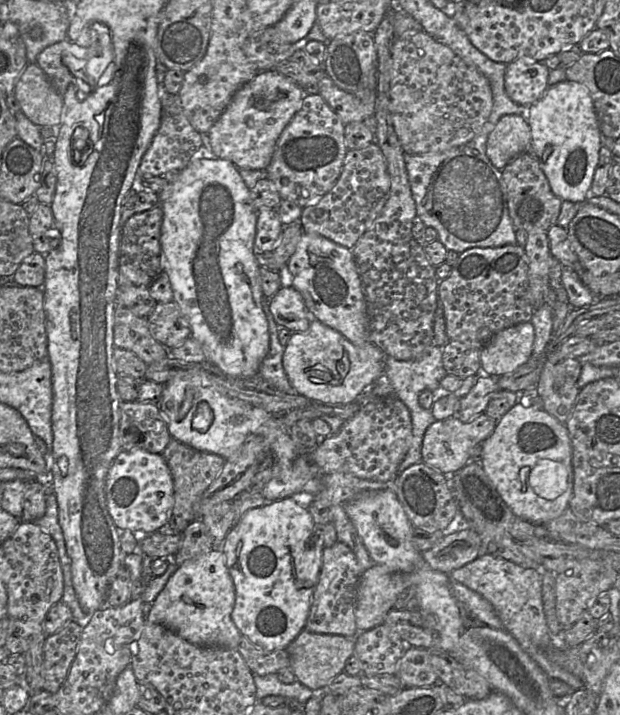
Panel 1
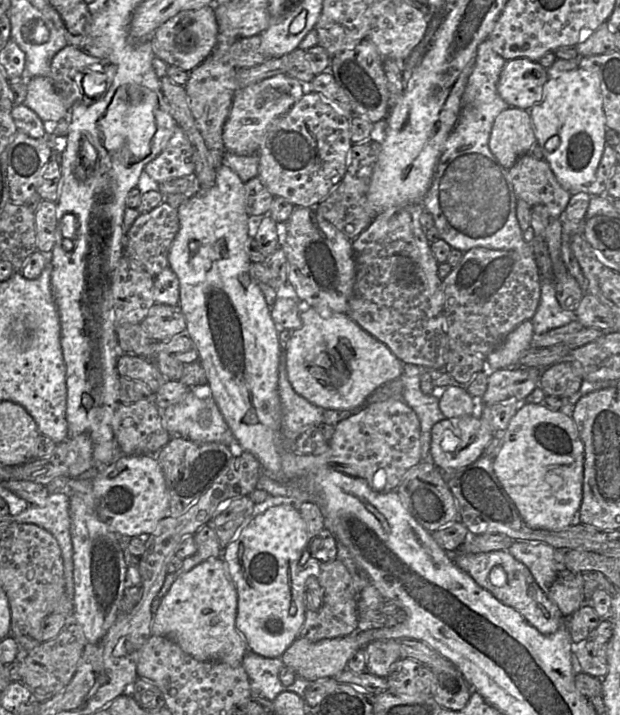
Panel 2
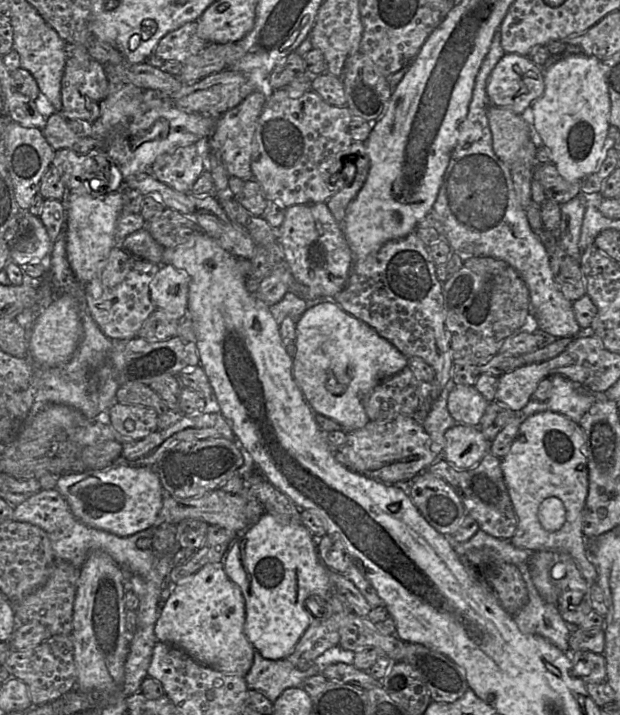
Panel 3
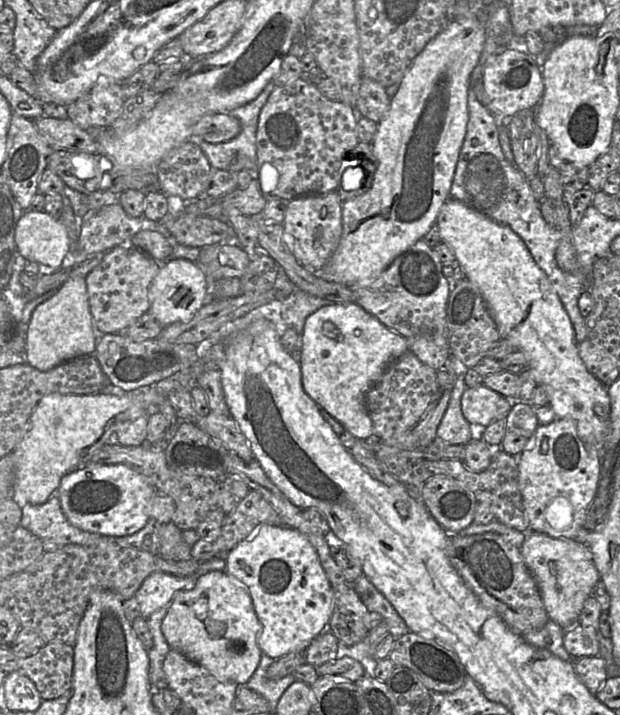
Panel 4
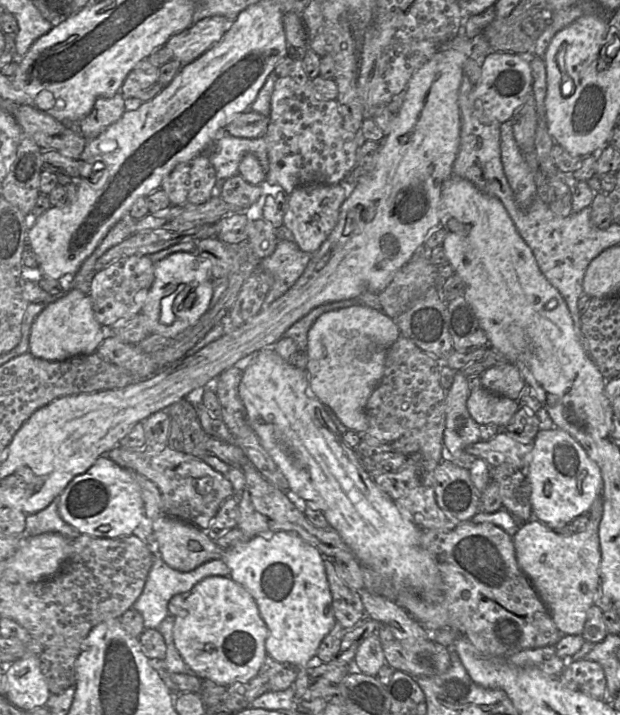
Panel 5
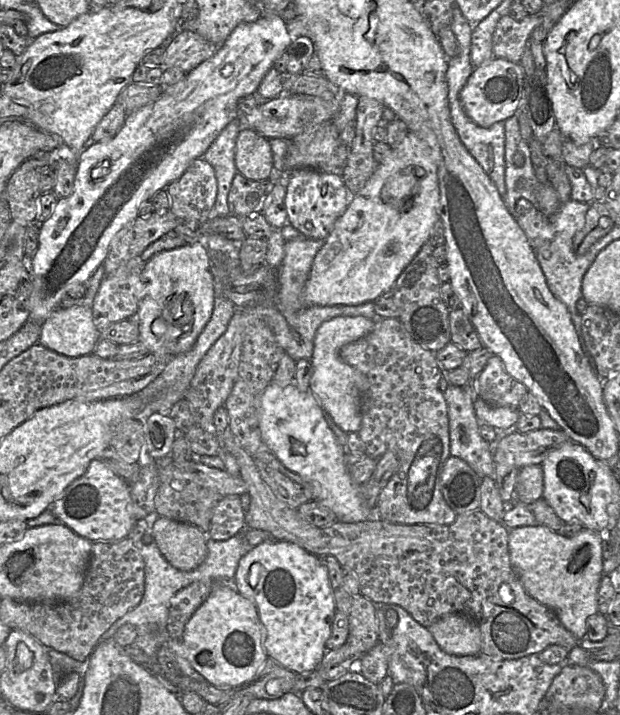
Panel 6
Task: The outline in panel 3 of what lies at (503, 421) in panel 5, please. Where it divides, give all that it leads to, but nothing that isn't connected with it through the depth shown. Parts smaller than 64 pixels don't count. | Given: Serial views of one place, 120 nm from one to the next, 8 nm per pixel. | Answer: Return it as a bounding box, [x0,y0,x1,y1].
[447,385,488,427]

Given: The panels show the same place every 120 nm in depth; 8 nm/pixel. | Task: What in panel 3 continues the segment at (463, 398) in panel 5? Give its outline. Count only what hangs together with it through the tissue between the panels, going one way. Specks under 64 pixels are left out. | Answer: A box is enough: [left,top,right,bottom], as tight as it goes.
[422,378,457,455]

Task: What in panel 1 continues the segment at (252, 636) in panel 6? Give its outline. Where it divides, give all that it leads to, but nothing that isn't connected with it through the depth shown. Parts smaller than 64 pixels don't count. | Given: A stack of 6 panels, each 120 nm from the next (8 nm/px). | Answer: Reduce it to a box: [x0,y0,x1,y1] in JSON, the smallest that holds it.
[146,550,242,649]

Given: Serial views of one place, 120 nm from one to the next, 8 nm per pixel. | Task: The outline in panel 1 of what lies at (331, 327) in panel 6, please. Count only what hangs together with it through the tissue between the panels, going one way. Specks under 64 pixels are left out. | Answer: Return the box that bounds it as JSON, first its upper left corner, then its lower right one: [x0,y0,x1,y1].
[283,319,386,404]

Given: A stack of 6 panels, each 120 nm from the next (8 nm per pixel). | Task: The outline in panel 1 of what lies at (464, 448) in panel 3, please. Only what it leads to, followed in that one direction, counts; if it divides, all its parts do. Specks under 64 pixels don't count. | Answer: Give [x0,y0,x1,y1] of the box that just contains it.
[422,413,498,477]

